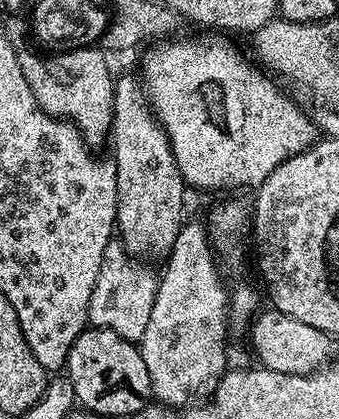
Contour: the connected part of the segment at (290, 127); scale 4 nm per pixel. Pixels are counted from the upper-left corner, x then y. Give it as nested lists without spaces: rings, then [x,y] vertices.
[[[214,31],[205,35],[207,37],[163,39],[145,50],[140,80],[146,98],[162,124],[162,130],[168,135],[176,167],[180,167],[180,175],[187,186],[201,191],[238,189],[241,185],[257,187],[265,177],[272,175],[272,171],[276,171],[280,163],[314,144],[316,126],[307,110],[293,96],[286,94],[285,97],[278,90],[279,82],[267,76],[247,54],[246,58],[229,41],[229,36]]]

